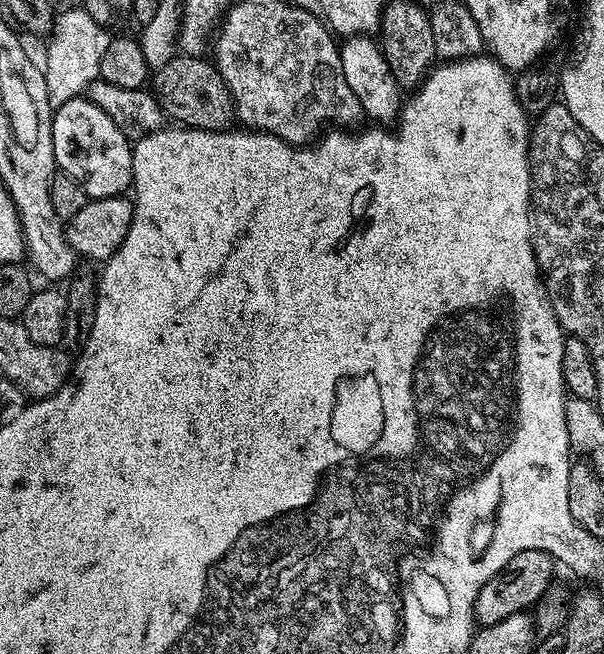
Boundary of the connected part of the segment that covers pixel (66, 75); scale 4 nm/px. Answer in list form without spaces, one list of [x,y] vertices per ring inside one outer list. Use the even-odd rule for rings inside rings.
[[[76,6],[55,17],[50,33],[48,53],[42,61],[49,104],[55,110],[66,102],[83,97],[91,84],[100,75],[102,54],[109,46],[111,35],[107,29],[94,22],[90,14],[82,6]]]

